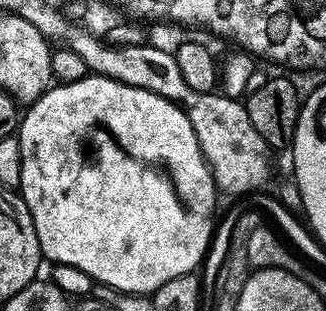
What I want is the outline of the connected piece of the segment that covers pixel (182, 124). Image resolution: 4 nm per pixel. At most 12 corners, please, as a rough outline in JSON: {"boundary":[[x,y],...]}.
{"boundary":[[88,75],[22,114],[40,254],[155,293],[211,245],[190,119]]}

